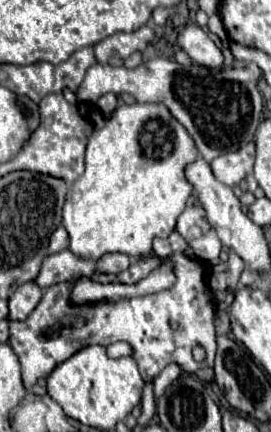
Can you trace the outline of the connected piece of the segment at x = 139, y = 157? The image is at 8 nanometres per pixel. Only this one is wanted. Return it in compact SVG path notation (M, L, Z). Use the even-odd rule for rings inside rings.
M132 103L132 105L118 105L114 109L114 113L108 117L106 125L98 131L92 133L90 141L88 141L88 147L86 147L86 171L82 173L82 177L78 177L74 181L74 185L68 189L68 195L66 195L66 205L64 205L64 219L62 219L62 225L66 227L66 231L70 233L70 249L80 255L80 257L88 257L88 259L100 259L104 253L112 253L112 251L118 251L118 253L126 253L134 259L138 257L146 257L152 253L152 239L154 237L168 237L170 231L174 231L176 227L176 219L178 215L184 211L186 207L186 201L188 197L192 195L194 187L188 183L186 175L184 175L184 169L186 165L194 163L198 159L198 149L194 147L194 139L190 139L188 131L174 119L174 115L170 115L168 107L162 105L162 103Z

